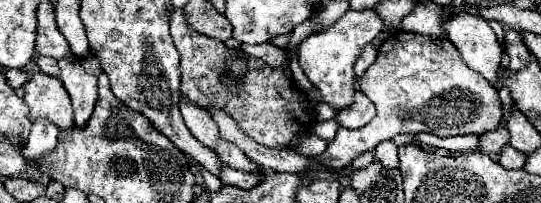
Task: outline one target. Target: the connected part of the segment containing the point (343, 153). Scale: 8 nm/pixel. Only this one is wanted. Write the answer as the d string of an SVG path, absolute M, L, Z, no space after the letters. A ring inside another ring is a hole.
M396 31L380 47L376 61L360 77L360 91L376 105L376 117L360 129L338 129L328 149L318 155L324 165L342 169L360 153L374 149L380 141L398 133L432 133L438 137L482 135L498 129L502 103L498 91L476 71L472 71L450 39Z

